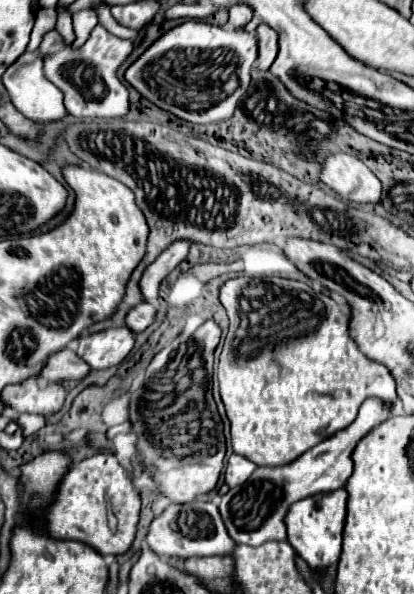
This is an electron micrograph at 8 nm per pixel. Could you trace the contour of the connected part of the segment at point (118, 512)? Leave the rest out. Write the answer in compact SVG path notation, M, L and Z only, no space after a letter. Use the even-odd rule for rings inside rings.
M112 452L96 454L70 466L70 472L60 482L54 504L46 514L46 530L52 538L78 540L90 544L100 554L118 556L128 552L134 542L140 520L140 504L140 492L134 488L128 470L120 466L118 458ZM110 514L114 514L116 526L110 526Z

